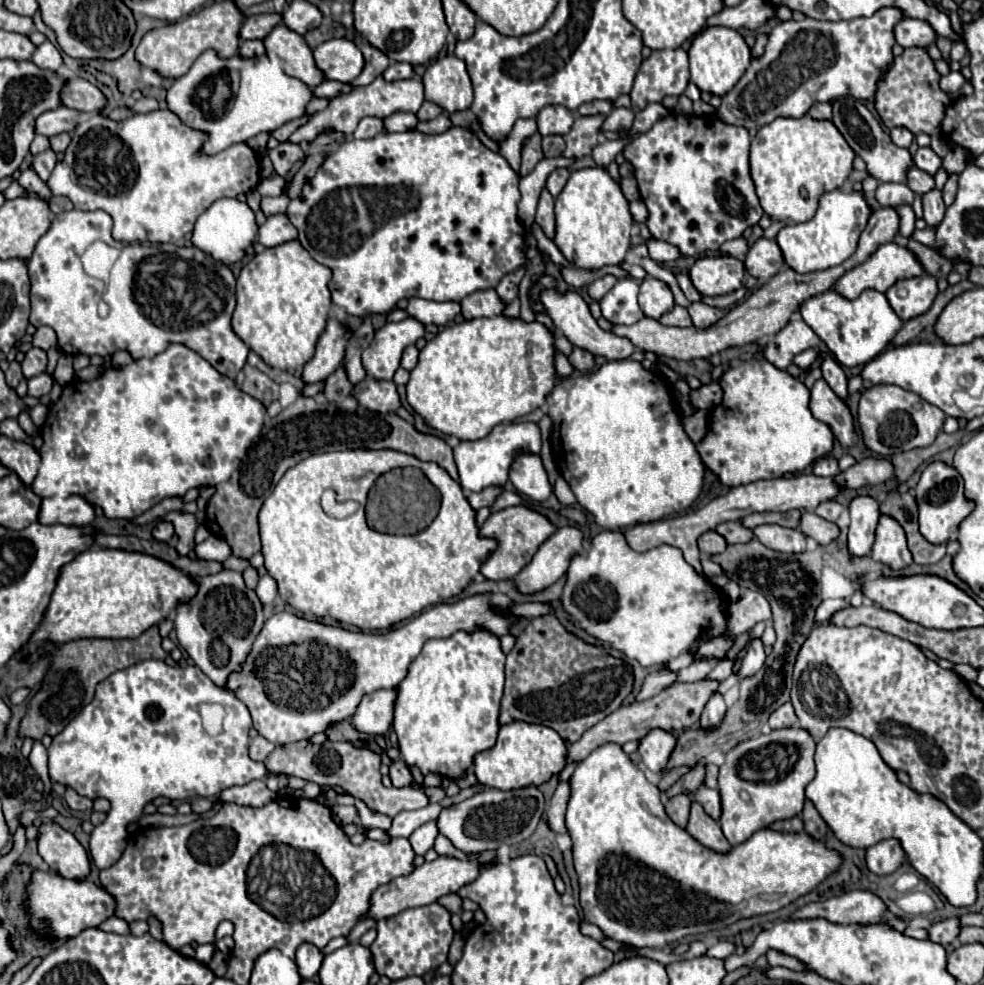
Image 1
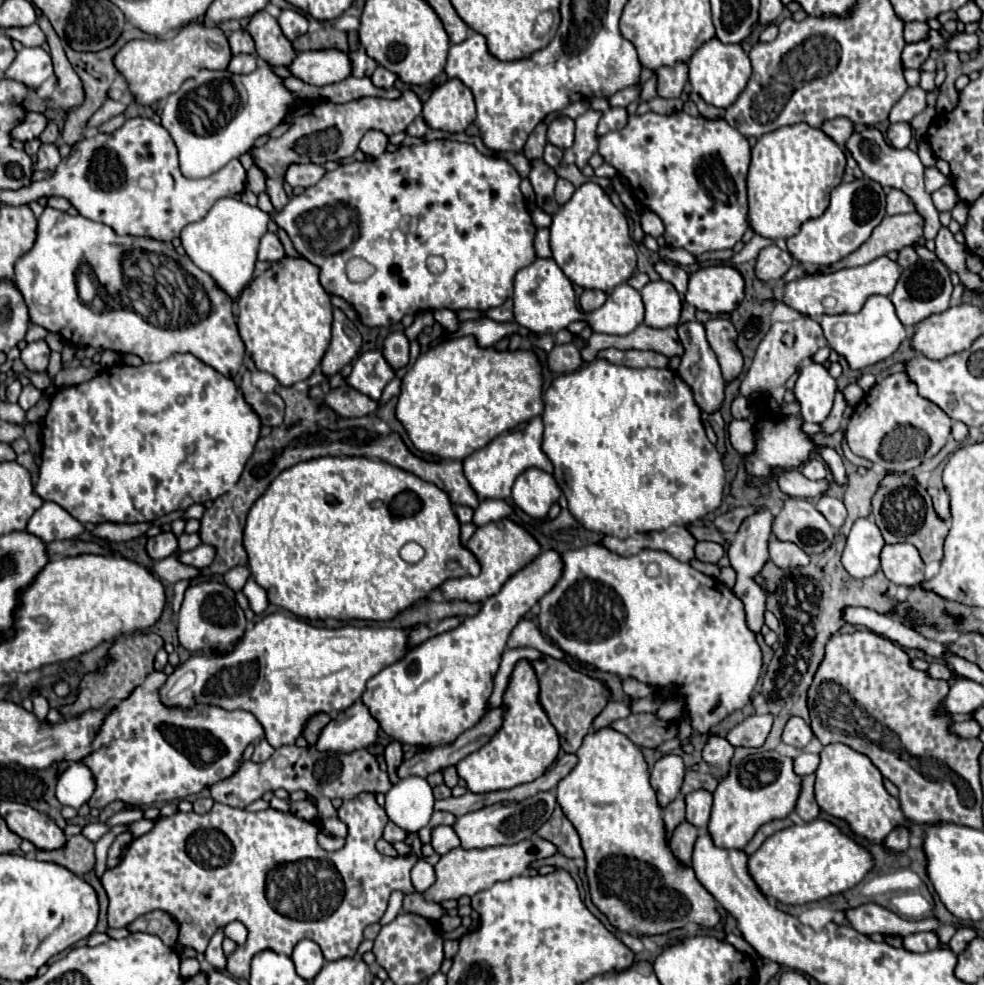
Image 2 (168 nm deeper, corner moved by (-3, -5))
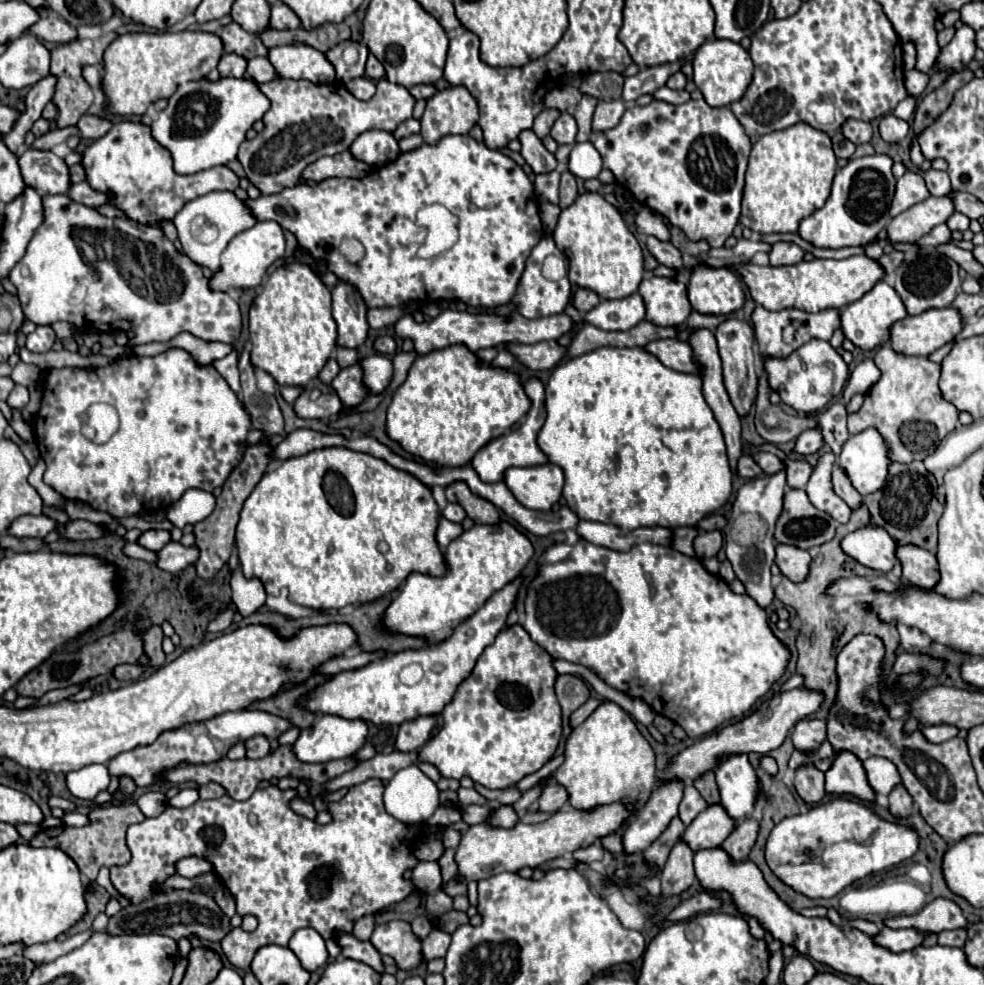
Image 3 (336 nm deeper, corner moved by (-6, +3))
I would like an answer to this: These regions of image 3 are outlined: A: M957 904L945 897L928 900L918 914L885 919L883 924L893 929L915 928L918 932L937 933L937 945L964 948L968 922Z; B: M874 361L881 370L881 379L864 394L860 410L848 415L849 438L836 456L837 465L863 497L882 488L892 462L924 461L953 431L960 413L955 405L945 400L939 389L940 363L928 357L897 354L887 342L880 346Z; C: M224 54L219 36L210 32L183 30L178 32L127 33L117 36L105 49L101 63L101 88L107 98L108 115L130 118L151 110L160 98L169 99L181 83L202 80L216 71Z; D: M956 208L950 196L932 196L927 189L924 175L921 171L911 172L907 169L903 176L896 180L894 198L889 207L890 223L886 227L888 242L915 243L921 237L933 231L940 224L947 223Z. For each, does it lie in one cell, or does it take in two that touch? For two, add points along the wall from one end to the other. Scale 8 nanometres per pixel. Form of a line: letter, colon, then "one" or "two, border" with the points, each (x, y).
A: two, border (965, 929), (958, 927), (941, 930), (937, 933)
B: two, border (849, 435), (865, 427), (873, 426), (885, 440), (889, 450), (889, 457), (892, 461)
C: one
D: two, border (929, 194), (924, 199), (914, 203), (891, 218)

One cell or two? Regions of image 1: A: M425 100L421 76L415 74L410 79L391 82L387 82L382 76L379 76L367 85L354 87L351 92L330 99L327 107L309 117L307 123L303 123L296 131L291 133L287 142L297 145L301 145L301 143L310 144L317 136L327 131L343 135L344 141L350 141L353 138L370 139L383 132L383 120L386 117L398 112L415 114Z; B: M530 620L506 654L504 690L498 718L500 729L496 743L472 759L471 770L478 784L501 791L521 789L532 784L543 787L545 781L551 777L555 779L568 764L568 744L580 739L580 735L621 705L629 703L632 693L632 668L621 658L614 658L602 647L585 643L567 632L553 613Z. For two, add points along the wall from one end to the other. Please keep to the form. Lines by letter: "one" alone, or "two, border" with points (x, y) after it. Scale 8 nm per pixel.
A: two, border (382, 120), (377, 116), (365, 116), (355, 127), (354, 137)
B: two, border (500, 726), (515, 718), (545, 724), (550, 726), (567, 744)

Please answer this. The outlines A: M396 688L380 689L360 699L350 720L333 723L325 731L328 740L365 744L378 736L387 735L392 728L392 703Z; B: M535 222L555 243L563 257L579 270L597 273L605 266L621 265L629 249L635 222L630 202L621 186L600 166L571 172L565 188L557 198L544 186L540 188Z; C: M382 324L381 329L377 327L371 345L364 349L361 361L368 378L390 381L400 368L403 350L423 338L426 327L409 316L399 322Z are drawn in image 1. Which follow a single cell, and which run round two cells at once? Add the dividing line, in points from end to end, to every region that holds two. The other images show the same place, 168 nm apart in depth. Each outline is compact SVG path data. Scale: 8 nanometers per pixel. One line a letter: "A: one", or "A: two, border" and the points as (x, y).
A: two, border (350, 720), (351, 725), (360, 733), (369, 734), (373, 737)
B: two, border (555, 198), (553, 204), (554, 231), (552, 240)
C: one

